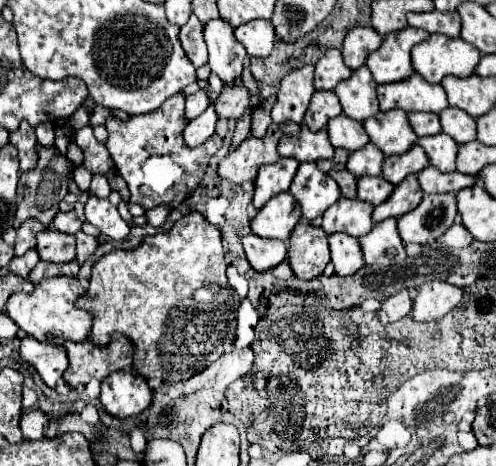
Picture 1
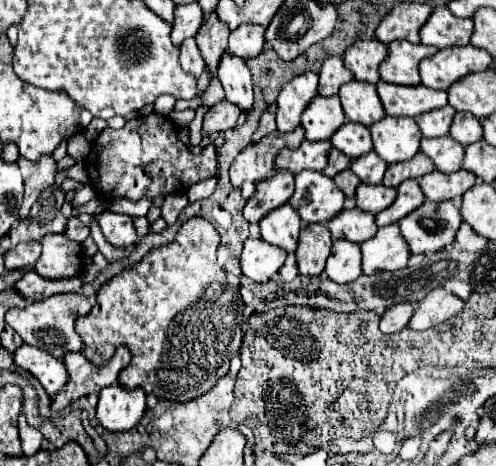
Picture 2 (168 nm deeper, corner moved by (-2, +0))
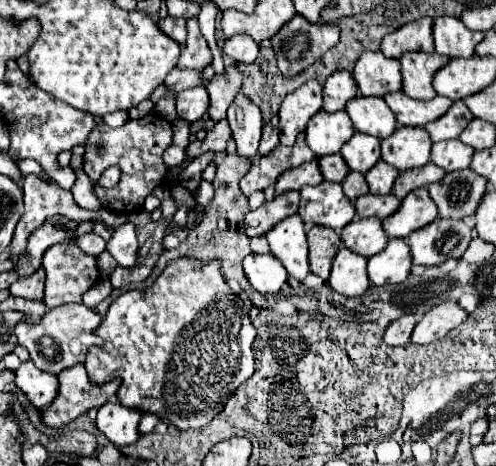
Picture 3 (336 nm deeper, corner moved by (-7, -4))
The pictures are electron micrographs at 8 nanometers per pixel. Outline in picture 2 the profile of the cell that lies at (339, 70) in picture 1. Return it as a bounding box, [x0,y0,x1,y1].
[318,56,354,96]

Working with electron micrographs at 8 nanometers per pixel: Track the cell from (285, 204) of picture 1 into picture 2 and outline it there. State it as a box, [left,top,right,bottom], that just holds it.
[260,204,300,254]

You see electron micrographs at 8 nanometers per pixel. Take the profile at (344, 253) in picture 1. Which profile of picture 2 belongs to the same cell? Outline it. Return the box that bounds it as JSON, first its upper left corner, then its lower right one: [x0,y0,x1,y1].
[326,240,362,284]

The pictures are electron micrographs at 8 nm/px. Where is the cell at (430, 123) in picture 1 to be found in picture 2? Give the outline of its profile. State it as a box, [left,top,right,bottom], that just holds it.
[416,106,456,138]

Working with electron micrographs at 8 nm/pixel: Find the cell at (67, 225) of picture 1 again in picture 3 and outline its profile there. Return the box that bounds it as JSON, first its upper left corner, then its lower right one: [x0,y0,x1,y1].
[77,234,107,256]

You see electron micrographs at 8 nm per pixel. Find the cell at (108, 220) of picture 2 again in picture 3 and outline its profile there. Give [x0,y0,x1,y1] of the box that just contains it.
[107,222,139,268]

